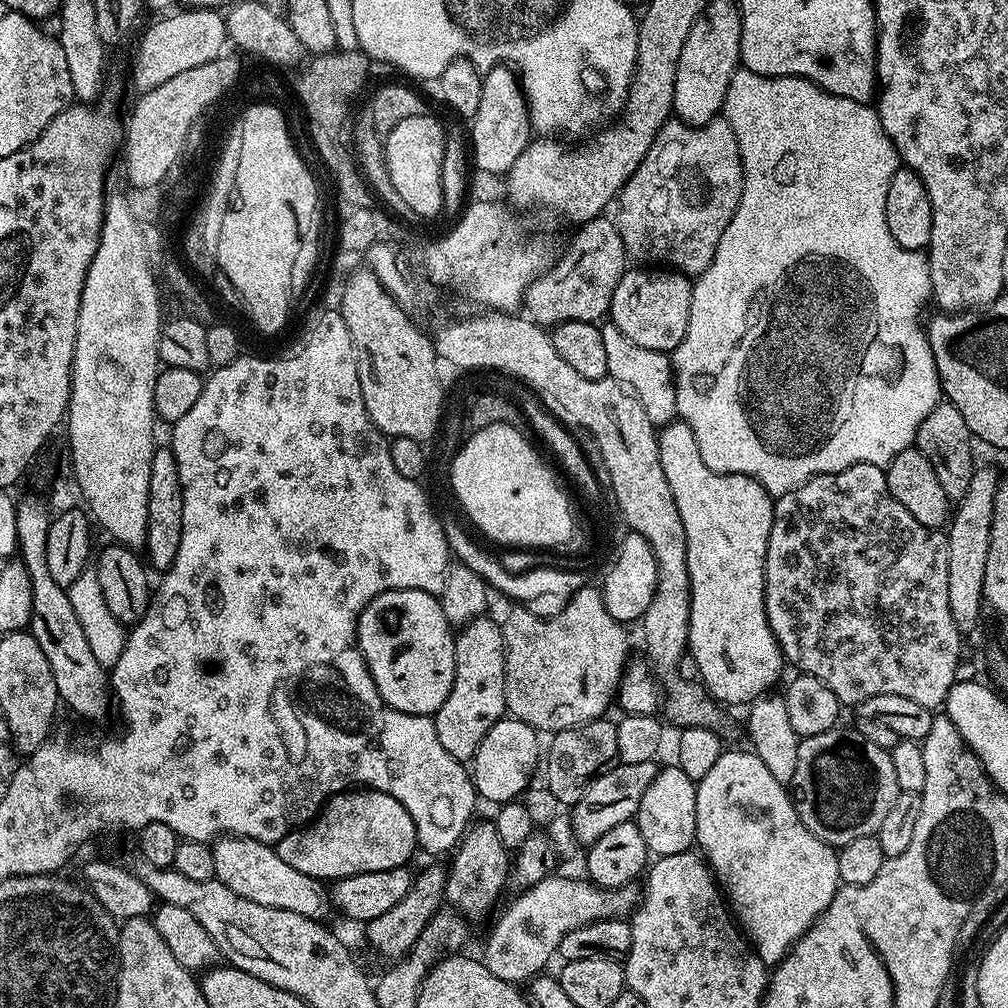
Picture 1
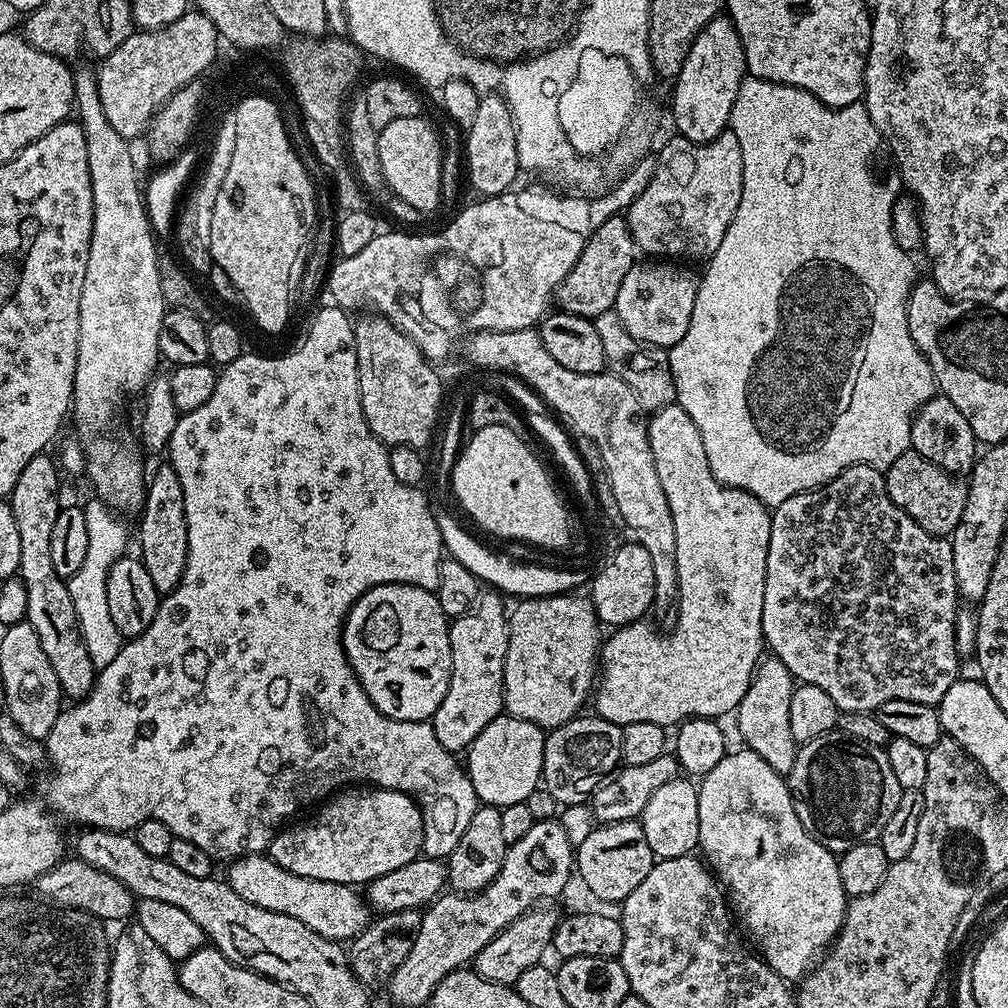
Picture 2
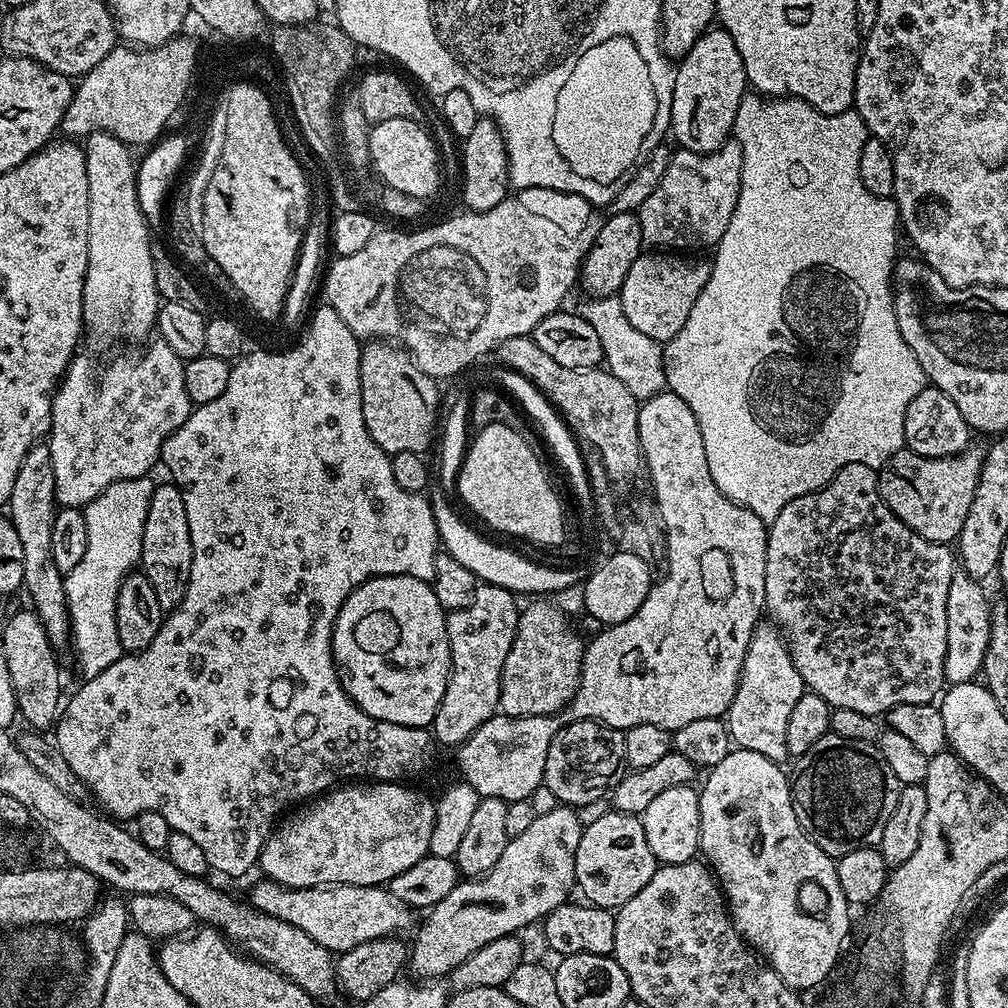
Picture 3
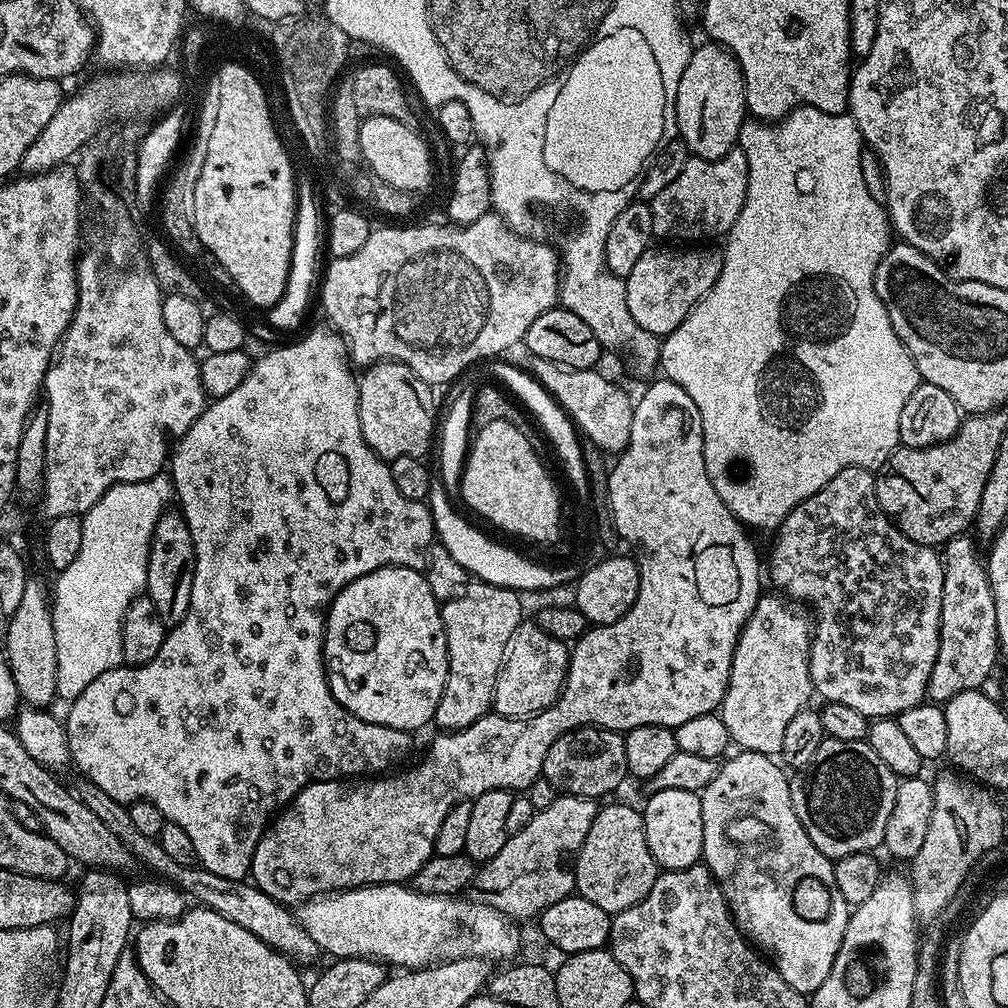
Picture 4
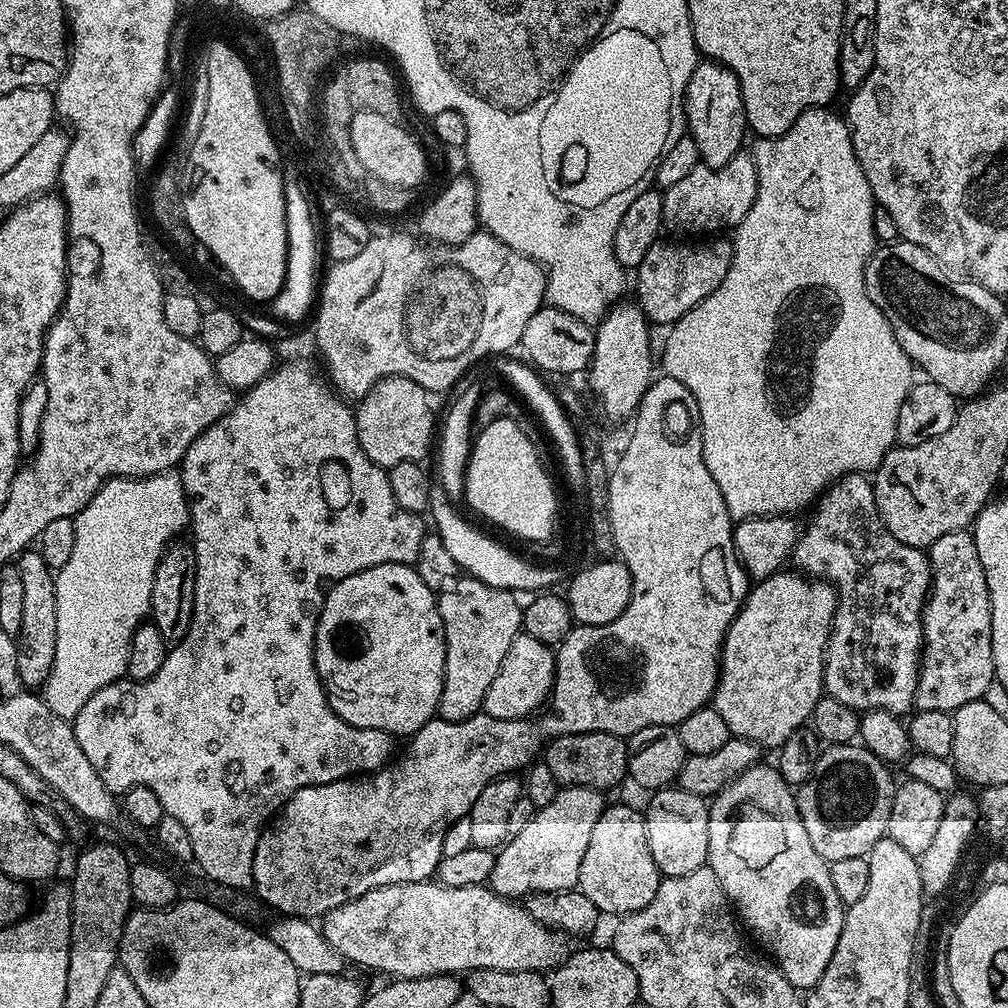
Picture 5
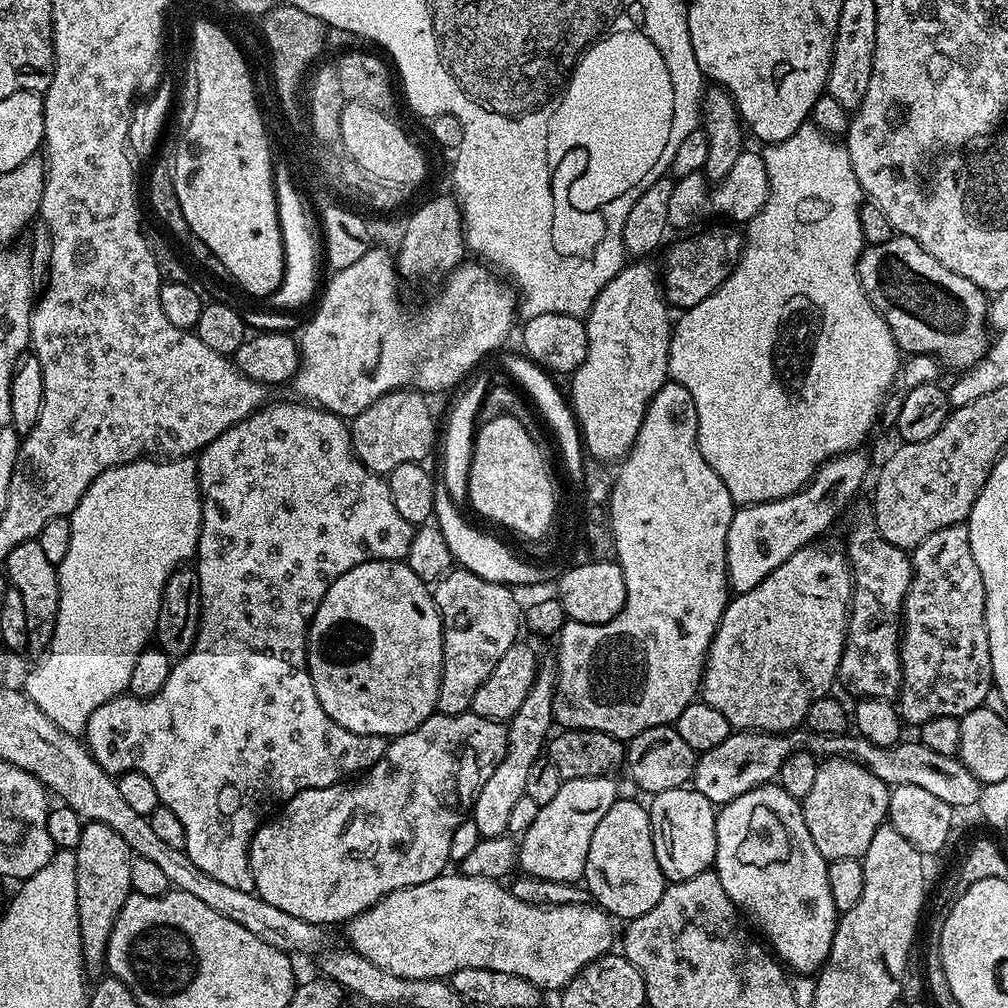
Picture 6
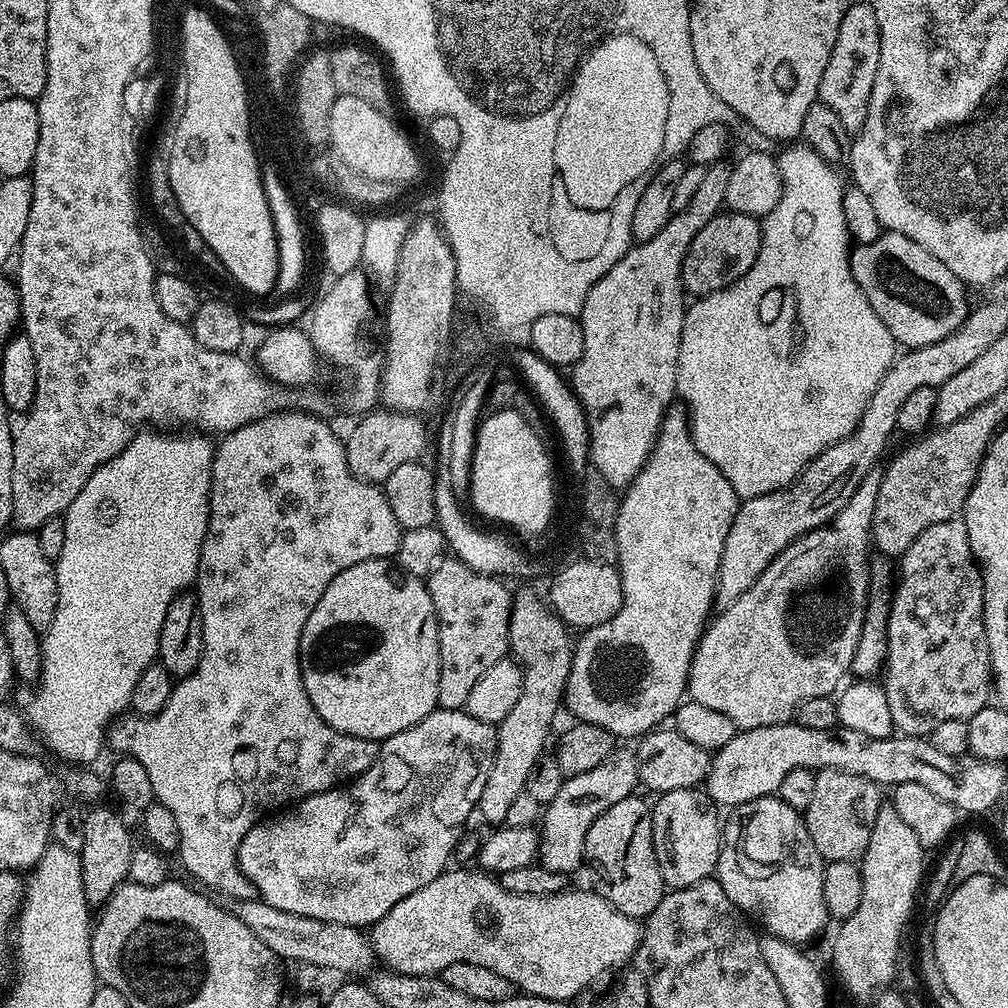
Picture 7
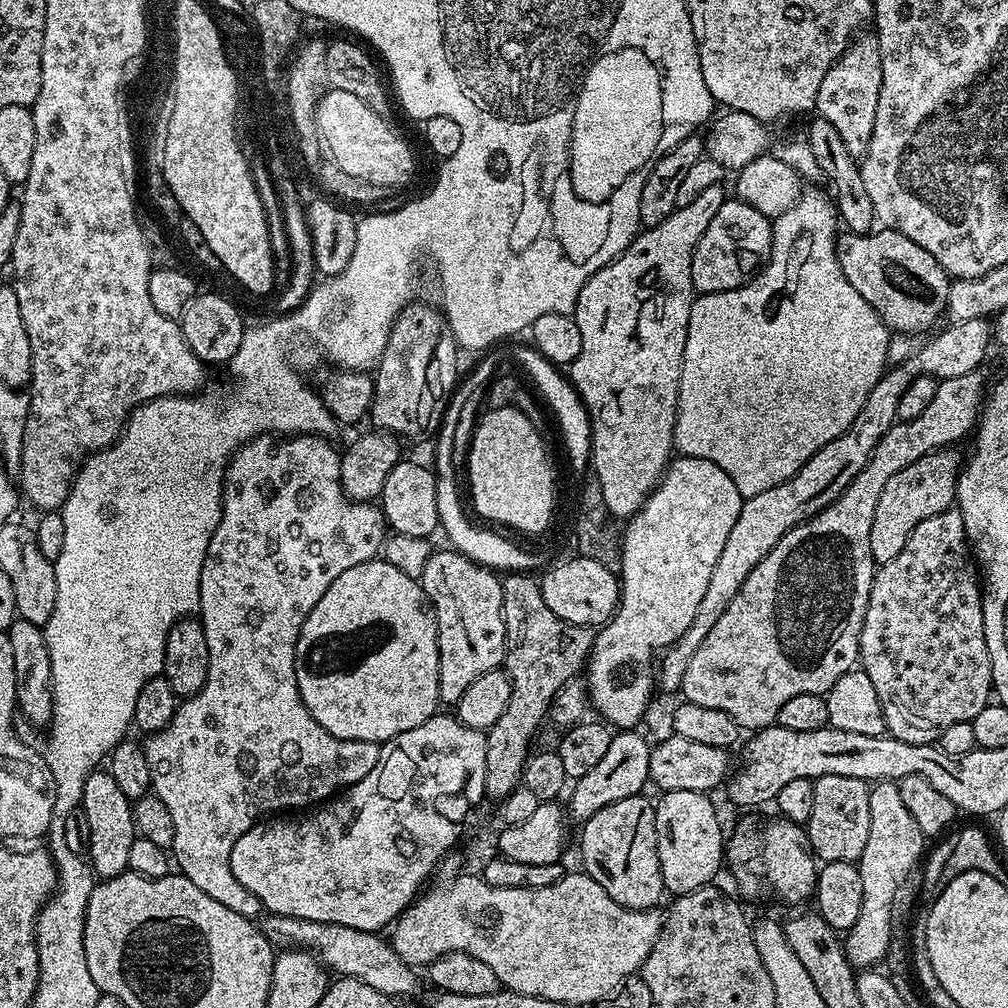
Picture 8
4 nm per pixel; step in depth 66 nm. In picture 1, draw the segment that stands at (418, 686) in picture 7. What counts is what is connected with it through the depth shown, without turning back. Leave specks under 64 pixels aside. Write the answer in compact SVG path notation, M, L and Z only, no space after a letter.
M391 588L389 592L378 594L361 610L356 620L356 643L378 686L378 694L382 694L394 710L415 716L432 716L442 702L446 702L450 686L454 686L456 636L433 593L423 592L421 588Z

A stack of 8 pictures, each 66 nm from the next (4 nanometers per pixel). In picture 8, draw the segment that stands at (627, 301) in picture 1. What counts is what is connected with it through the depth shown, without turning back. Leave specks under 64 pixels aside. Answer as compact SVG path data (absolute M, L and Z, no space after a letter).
M728 198L710 218L706 234L698 238L690 266L692 286L697 293L725 292L747 284L765 264L772 249L772 220L739 198Z

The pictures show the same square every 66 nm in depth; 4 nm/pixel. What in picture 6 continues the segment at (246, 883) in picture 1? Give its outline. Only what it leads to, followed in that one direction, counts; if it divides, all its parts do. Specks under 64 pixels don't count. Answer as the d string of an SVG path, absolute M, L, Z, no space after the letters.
M441 874L430 882L422 882L418 886L406 886L402 890L394 890L383 896L374 906L370 906L370 910L366 910L347 921L346 929L348 928L348 940L352 943L349 944L351 951L362 954L362 958L370 958L370 962L374 962L374 966L382 966L382 970L390 970L390 974L398 974L398 978L442 980L451 978L458 970L466 970L466 966L478 966L482 970L502 970L502 974L518 974L518 978L526 978L526 982L532 982L541 990L548 990L548 988L563 990L586 965L594 962L600 956L609 955L613 951L612 924L614 925L614 920L599 906L593 906L591 903L549 904L547 908L530 906L530 902L522 902L522 898L514 898L514 894L503 883L486 878L470 878L463 874L448 875Z

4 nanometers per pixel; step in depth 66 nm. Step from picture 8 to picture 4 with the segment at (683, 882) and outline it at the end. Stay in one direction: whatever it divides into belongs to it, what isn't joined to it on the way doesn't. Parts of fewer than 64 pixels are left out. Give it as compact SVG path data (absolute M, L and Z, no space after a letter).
M658 790L647 797L649 800L642 804L642 815L644 817L644 833L646 834L646 846L650 846L650 854L656 859L657 865L664 870L682 870L695 864L701 863L704 854L704 835L702 834L702 802L697 793L690 790Z

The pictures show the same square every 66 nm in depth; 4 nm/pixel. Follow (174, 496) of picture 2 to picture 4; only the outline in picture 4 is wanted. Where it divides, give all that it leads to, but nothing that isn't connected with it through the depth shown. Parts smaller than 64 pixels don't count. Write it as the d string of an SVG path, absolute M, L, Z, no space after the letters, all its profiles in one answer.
M165 511L154 526L144 583L146 595L150 598L150 602L154 602L154 610L158 618L162 618L165 629L180 624L182 618L186 618L186 610L190 610L190 586L194 586L195 569L196 555L190 526L179 511Z

